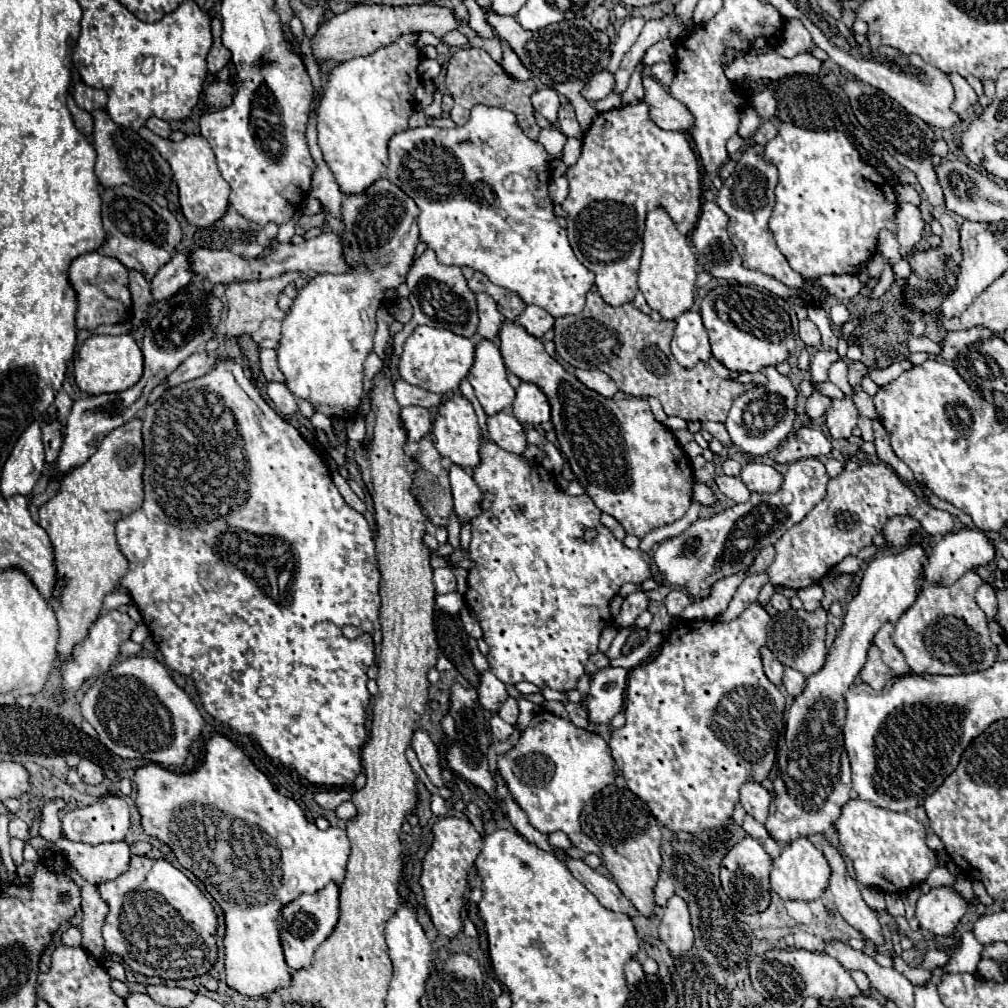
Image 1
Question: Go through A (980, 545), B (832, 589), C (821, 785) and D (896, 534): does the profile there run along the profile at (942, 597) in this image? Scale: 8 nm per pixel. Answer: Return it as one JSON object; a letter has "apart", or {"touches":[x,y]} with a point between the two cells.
{"A":{"touches":[945,584]},"B":"apart","C":{"touches":[913,602]},"D":"apart"}

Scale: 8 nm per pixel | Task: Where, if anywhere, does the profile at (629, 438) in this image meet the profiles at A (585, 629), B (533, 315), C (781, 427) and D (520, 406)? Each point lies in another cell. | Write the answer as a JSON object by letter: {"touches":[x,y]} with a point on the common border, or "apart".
{"A":{"touches":[593,501]},"B":{"touches":[527,330]},"C":"apart","D":{"touches":[544,394]}}

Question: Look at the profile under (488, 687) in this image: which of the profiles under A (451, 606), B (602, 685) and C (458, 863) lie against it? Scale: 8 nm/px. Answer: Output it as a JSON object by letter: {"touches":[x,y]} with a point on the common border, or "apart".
{"A":"apart","B":"apart","C":"apart"}

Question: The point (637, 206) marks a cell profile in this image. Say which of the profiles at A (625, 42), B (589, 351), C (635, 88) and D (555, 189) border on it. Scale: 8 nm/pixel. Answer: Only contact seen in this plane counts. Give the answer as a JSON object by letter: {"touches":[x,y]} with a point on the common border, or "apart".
{"A":"apart","B":{"touches":[607,302]},"C":{"touches":[631,104]},"D":{"touches":[567,190]}}

